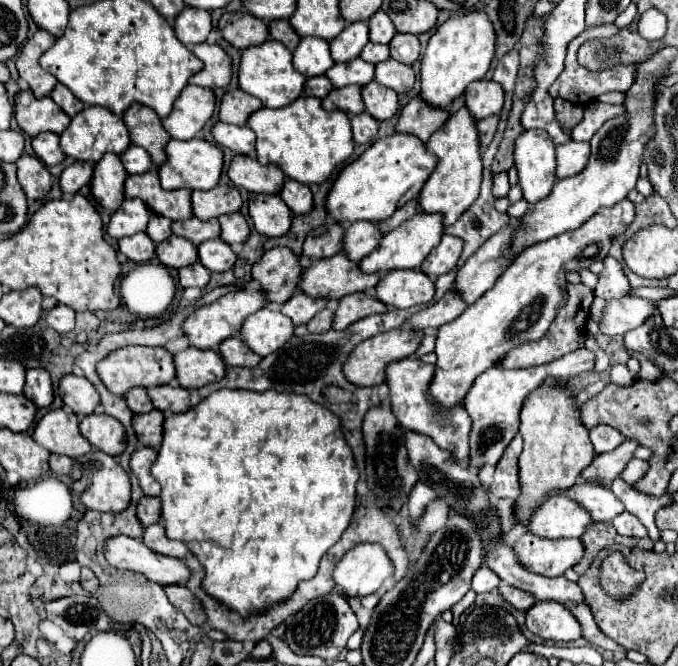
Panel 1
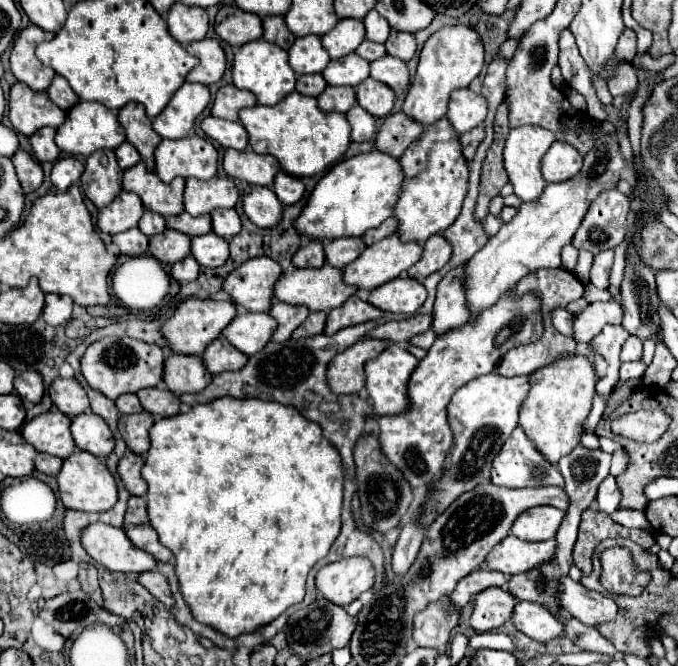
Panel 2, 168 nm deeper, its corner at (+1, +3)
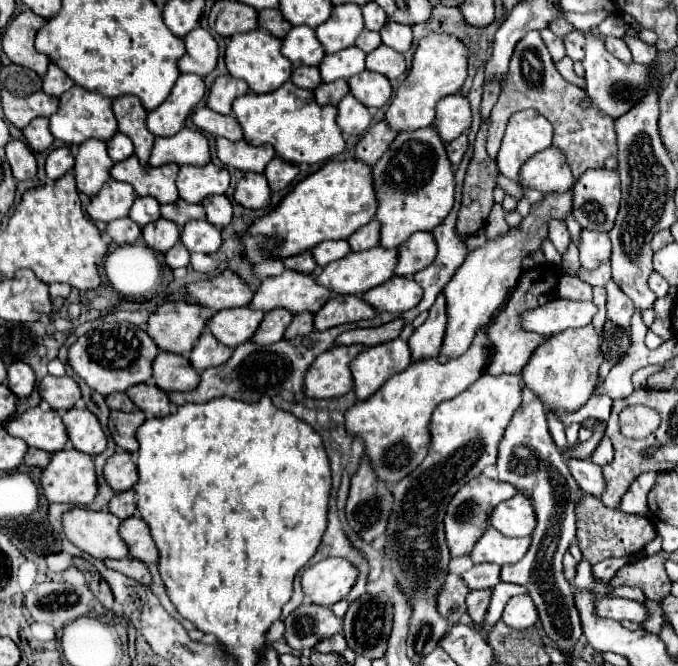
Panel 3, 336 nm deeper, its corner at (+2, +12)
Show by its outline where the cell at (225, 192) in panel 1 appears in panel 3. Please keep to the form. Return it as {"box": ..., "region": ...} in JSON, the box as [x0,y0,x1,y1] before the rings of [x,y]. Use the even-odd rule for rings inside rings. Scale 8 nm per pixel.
{"box":[176,164,230,202],"region":[[[216,164],[206,166],[180,166],[176,186],[180,198],[186,202],[202,202],[210,194],[224,194],[230,184],[226,168]]]}

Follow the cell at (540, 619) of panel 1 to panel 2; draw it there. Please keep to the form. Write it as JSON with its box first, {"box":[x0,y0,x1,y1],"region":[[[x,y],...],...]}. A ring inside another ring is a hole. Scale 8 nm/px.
{"box":[513,601,565,643],"region":[[[519,601],[515,605],[513,623],[521,633],[541,643],[557,639],[565,633],[563,623],[549,609],[545,609],[543,605],[531,603],[531,601]]]}

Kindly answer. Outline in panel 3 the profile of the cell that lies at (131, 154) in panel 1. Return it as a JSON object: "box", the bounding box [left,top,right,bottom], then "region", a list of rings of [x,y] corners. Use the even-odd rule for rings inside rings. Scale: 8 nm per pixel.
{"box":[106,132,134,162],"region":[[[116,132],[116,136],[112,136],[112,140],[106,142],[106,146],[108,146],[108,156],[114,162],[122,162],[122,160],[126,160],[128,156],[134,154],[132,142],[128,140],[128,136],[124,136],[120,132]]]}

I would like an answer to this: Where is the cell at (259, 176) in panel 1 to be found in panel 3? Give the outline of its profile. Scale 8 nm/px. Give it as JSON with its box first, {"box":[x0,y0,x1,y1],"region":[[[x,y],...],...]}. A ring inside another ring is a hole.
{"box":[216,138,276,172],"region":[[[216,138],[216,154],[226,166],[234,166],[242,172],[264,172],[266,164],[276,156],[270,144],[252,146],[246,140],[232,142],[226,138]]]}

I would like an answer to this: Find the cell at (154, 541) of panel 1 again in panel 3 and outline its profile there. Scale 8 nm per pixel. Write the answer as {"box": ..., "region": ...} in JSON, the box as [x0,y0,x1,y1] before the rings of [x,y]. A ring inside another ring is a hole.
{"box":[120,516,158,564],"region":[[[132,516],[120,524],[120,538],[124,538],[128,552],[132,558],[150,564],[158,562],[158,548],[150,536],[150,530],[146,528],[146,522]]]}

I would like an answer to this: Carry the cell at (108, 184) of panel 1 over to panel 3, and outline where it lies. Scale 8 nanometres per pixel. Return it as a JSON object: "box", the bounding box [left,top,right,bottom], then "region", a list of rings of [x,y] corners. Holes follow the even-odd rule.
{"box":[74,140,114,196],"region":[[[86,140],[84,144],[80,144],[74,164],[78,190],[88,196],[94,196],[102,188],[102,184],[110,178],[112,166],[114,162],[106,152],[106,142]]]}

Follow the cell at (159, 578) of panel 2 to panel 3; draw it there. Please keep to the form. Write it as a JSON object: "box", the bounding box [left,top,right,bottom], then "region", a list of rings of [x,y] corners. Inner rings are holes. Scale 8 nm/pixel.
{"box":[104,556,152,586],"region":[[[132,556],[118,558],[118,560],[106,558],[104,564],[106,564],[110,570],[118,570],[118,572],[122,572],[124,576],[136,580],[138,584],[146,584],[146,586],[148,586],[150,580],[152,580],[152,578],[150,578],[150,572],[146,570],[146,564],[142,564],[140,560],[136,560],[136,558],[132,558]]]}

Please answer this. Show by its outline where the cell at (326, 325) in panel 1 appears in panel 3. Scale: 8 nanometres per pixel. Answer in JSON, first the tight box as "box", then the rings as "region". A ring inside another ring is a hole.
{"box":[284,312,314,338],"region":[[[304,312],[304,314],[294,314],[292,322],[290,322],[290,328],[286,330],[284,338],[294,338],[294,336],[306,336],[314,330],[314,324],[312,324],[312,314]]]}

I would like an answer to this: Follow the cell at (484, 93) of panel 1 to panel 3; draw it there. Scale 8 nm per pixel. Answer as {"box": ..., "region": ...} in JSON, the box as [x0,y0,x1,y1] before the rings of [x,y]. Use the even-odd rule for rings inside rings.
{"box":[434,94,472,142],"region":[[[462,94],[446,96],[436,106],[434,128],[438,130],[438,136],[444,142],[452,142],[456,136],[460,136],[464,130],[468,130],[470,122],[472,122],[470,104]]]}

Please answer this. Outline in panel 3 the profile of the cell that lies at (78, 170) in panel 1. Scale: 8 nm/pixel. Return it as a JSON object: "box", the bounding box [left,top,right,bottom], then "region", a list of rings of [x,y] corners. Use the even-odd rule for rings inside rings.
{"box":[46,146,74,180],"region":[[[66,146],[52,150],[46,158],[46,176],[52,180],[58,180],[72,168],[74,168],[74,156],[72,156],[70,148],[66,148]]]}

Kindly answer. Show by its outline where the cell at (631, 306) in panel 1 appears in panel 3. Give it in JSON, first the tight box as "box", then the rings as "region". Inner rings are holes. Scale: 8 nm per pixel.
{"box":[520,300,596,336],"region":[[[550,300],[544,306],[526,310],[520,316],[520,328],[542,336],[558,334],[568,328],[582,328],[592,322],[596,314],[594,302],[572,302],[572,300]]]}

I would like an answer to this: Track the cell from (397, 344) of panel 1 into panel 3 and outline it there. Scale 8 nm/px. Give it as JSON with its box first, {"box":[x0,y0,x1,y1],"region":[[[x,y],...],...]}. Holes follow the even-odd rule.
{"box":[304,346,364,398],"region":[[[332,346],[320,354],[304,376],[304,394],[308,398],[338,398],[354,386],[350,362],[364,346]]]}

